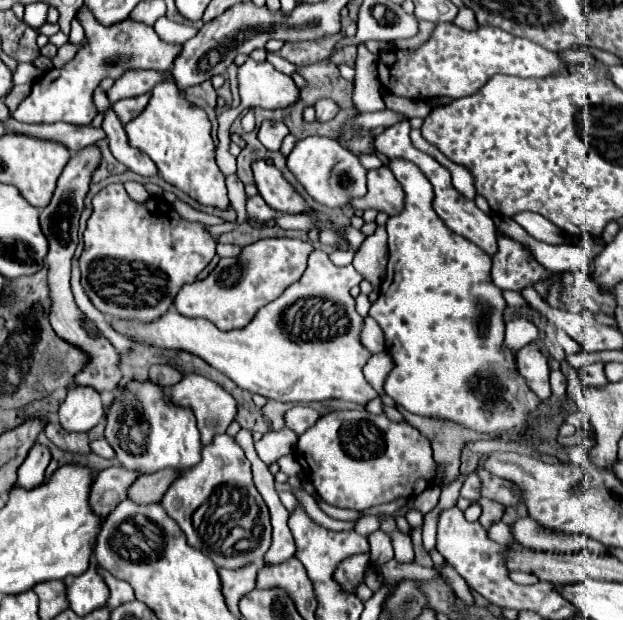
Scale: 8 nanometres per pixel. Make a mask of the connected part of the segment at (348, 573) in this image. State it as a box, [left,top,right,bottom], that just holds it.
[334,554,370,594]

